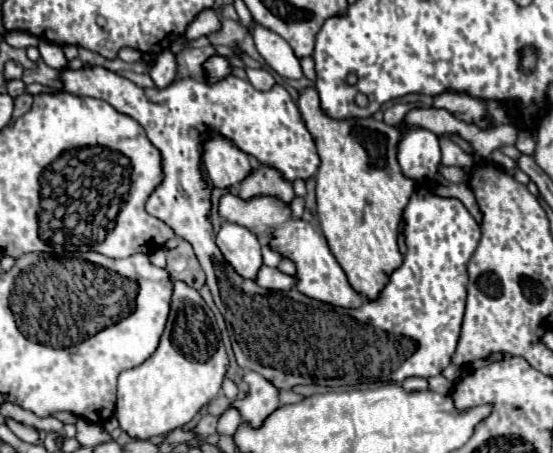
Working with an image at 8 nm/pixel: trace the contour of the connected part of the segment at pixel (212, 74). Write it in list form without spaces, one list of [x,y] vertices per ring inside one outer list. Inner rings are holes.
[[[211,57],[207,63],[205,63],[205,73],[207,73],[207,79],[209,83],[217,81],[217,79],[223,79],[225,75],[231,73],[229,69],[229,61],[225,57]]]

